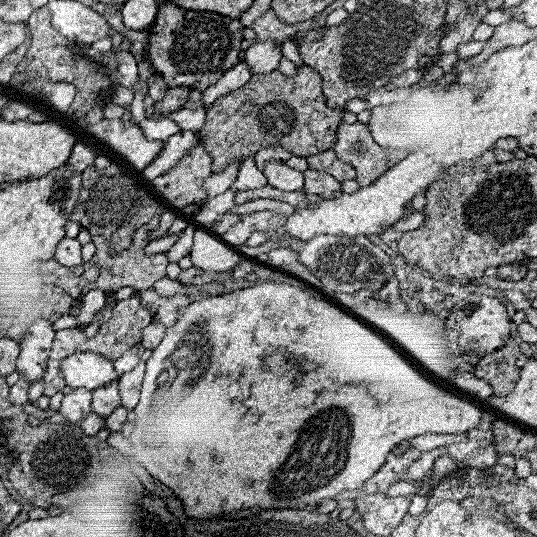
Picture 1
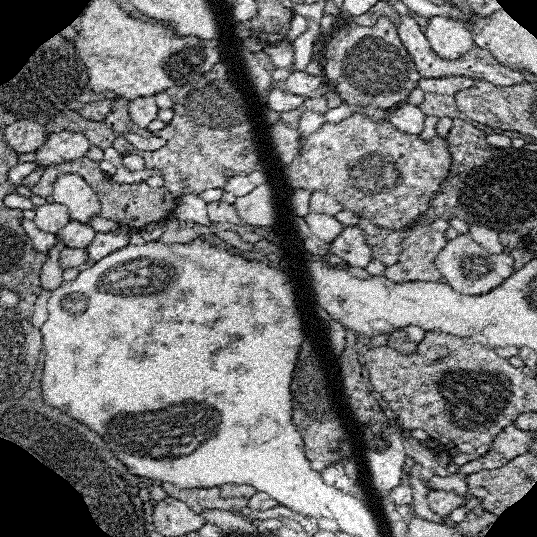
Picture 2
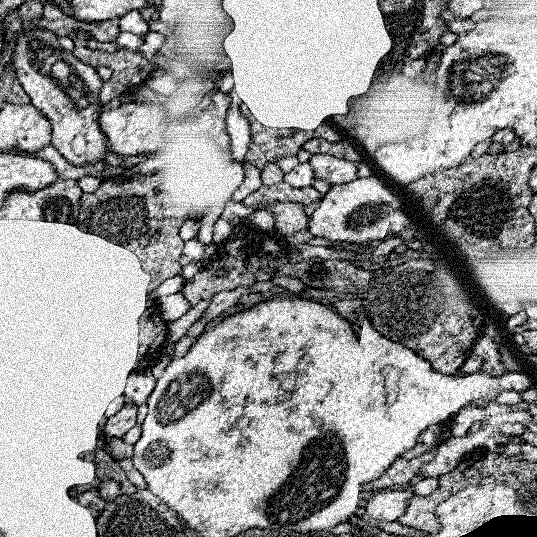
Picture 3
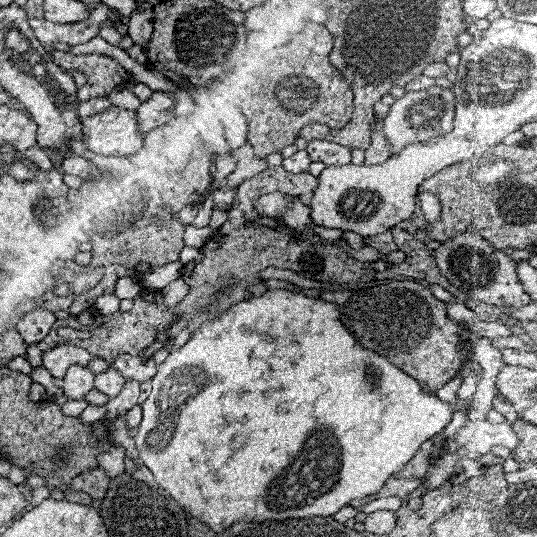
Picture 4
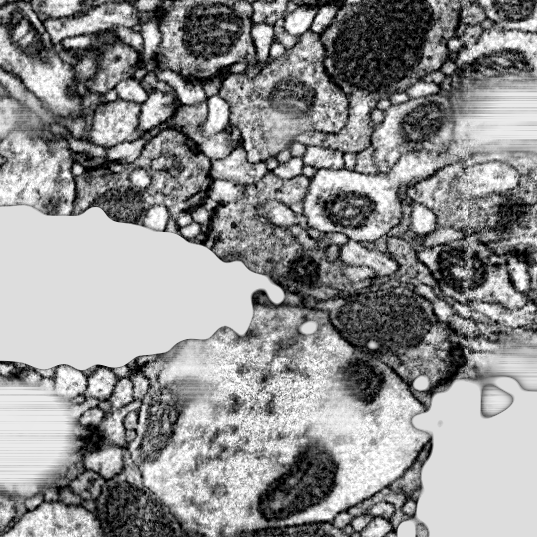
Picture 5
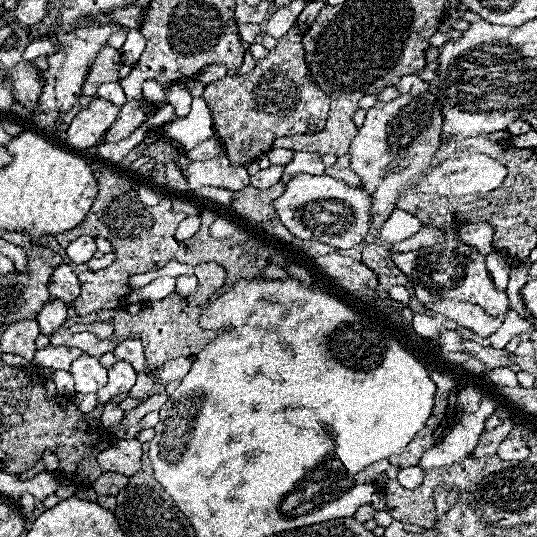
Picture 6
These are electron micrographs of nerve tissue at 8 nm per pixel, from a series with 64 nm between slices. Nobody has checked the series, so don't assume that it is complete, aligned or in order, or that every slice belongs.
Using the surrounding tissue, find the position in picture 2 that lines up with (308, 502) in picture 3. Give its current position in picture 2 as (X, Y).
(145, 444)

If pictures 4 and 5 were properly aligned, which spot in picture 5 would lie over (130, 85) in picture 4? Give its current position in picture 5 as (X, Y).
(137, 78)

